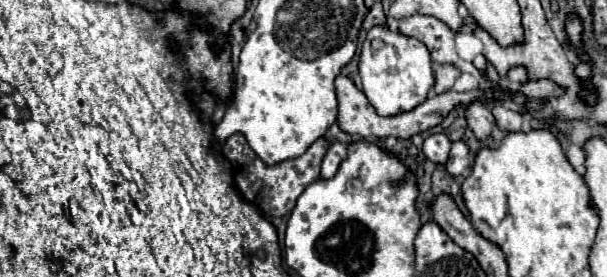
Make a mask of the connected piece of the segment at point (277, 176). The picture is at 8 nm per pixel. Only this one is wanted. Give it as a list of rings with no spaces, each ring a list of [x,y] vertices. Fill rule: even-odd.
[[[241,134],[229,136],[221,148],[221,152],[225,154],[225,158],[229,162],[237,162],[233,164],[235,170],[235,184],[237,190],[245,196],[245,200],[257,204],[257,208],[263,214],[269,216],[285,216],[293,210],[295,200],[301,196],[301,192],[315,180],[319,178],[319,168],[321,168],[321,160],[323,160],[323,152],[327,150],[329,142],[325,138],[317,140],[317,144],[313,144],[303,156],[293,158],[293,160],[285,160],[281,164],[269,166],[269,164],[261,164],[261,160],[257,158],[257,154],[247,146],[245,138]]]

